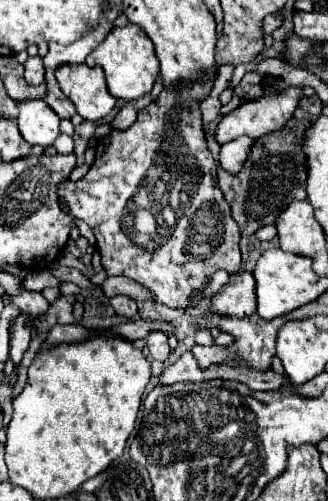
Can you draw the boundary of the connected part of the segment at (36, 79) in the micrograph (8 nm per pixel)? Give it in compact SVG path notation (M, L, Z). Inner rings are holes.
M29 57L25 63L25 81L31 85L41 85L45 81L45 67L41 57Z

